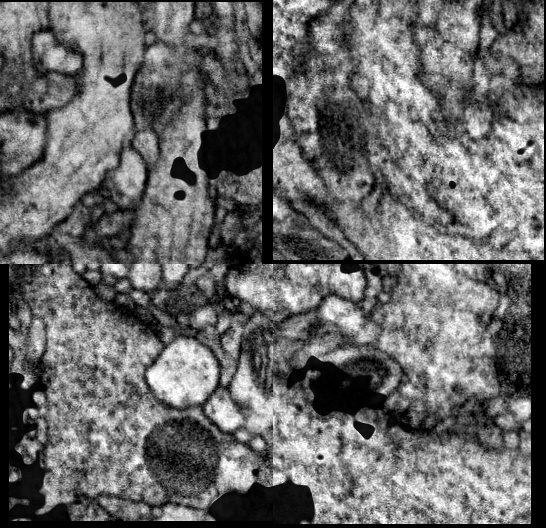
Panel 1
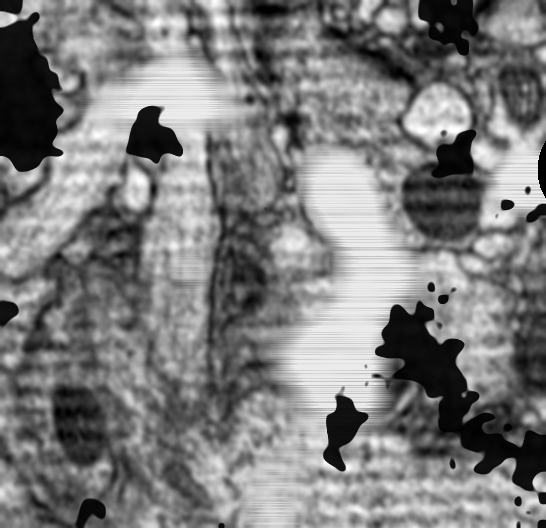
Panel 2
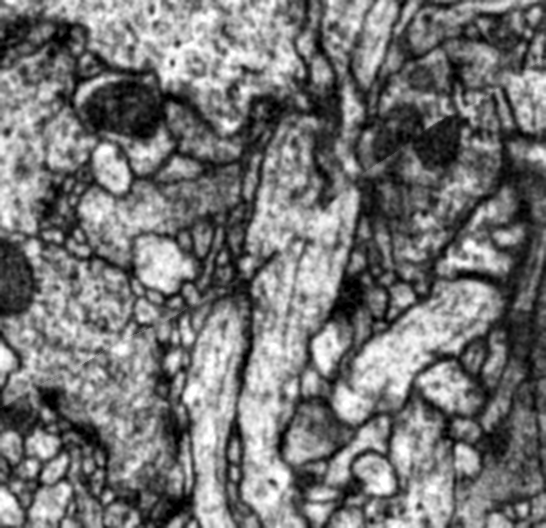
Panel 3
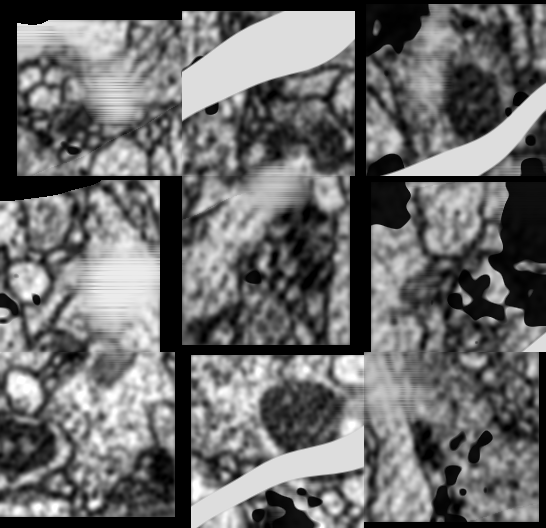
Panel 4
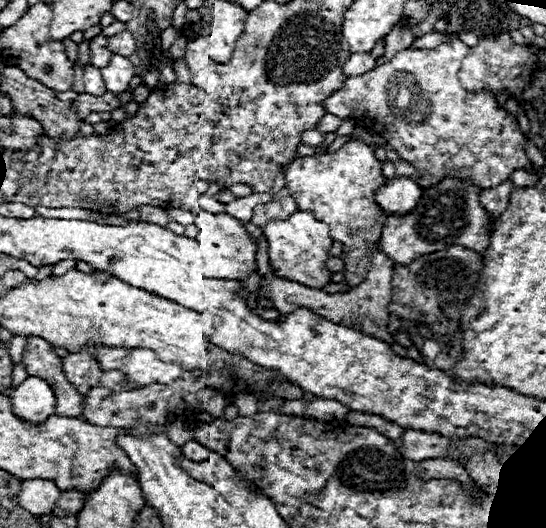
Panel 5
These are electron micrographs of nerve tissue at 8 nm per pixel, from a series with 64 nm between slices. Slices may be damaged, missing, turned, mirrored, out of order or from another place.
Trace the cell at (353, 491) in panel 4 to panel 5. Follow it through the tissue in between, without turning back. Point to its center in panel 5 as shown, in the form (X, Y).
(371, 16)

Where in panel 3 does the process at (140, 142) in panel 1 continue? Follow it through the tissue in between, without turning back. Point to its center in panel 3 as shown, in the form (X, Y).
(312, 384)

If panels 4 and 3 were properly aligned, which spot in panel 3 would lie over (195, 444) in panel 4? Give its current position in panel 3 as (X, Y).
(105, 277)

